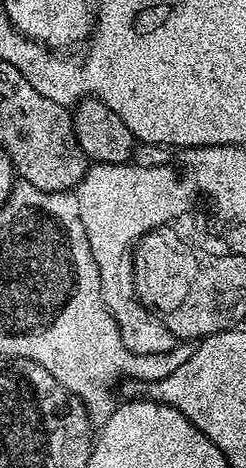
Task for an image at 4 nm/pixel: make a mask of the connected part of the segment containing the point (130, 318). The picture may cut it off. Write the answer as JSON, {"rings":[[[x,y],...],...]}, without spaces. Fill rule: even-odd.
{"rings":[[[200,158],[192,162],[192,174],[188,174],[188,170],[184,170],[184,174],[181,174],[178,164],[142,168],[133,165],[131,161],[122,164],[92,162],[74,191],[78,200],[78,216],[82,216],[82,228],[86,228],[86,240],[90,240],[90,252],[94,256],[94,264],[98,264],[98,276],[102,284],[104,302],[118,324],[122,344],[126,344],[130,352],[142,356],[170,352],[178,345],[178,339],[172,335],[170,328],[166,328],[166,324],[162,324],[162,320],[152,311],[147,310],[137,298],[136,289],[132,283],[132,256],[134,247],[143,234],[163,228],[164,218],[176,214],[178,203],[180,203],[180,178],[220,178],[220,174],[216,174],[216,166],[212,166],[212,162],[200,162]]]}

